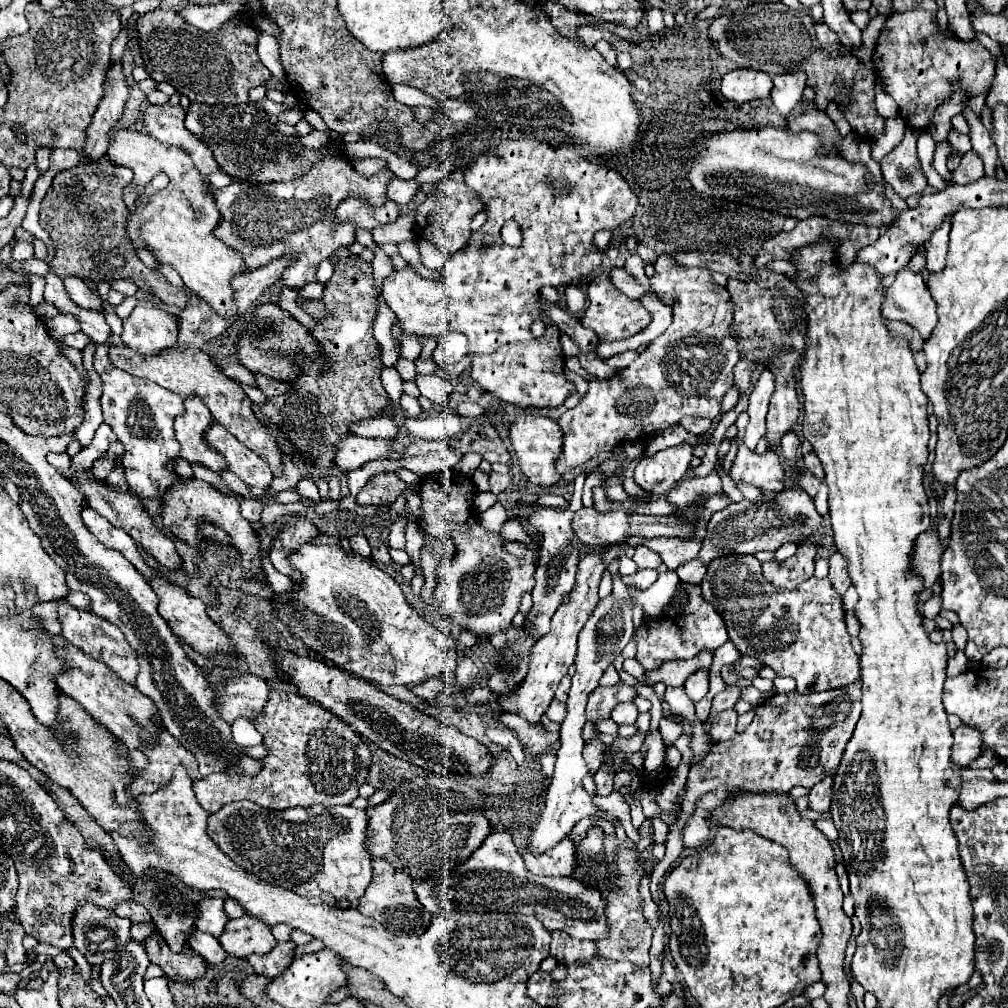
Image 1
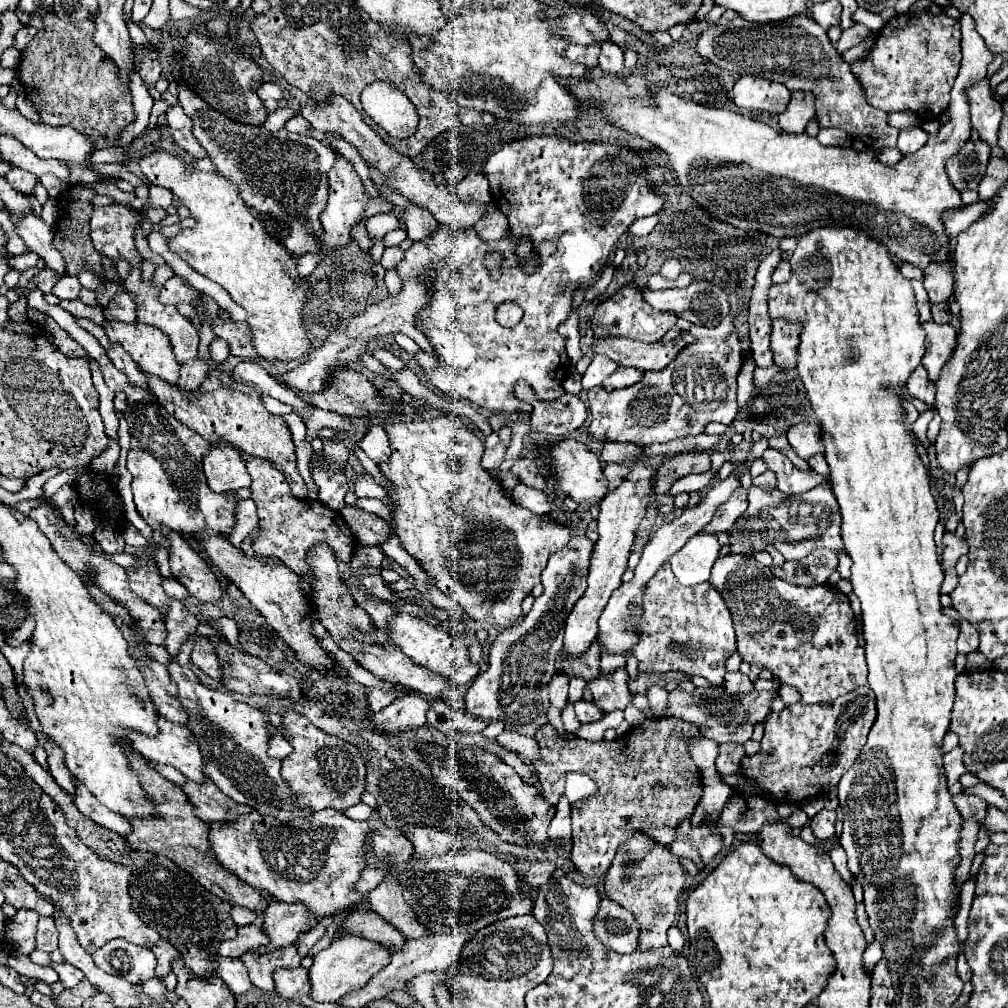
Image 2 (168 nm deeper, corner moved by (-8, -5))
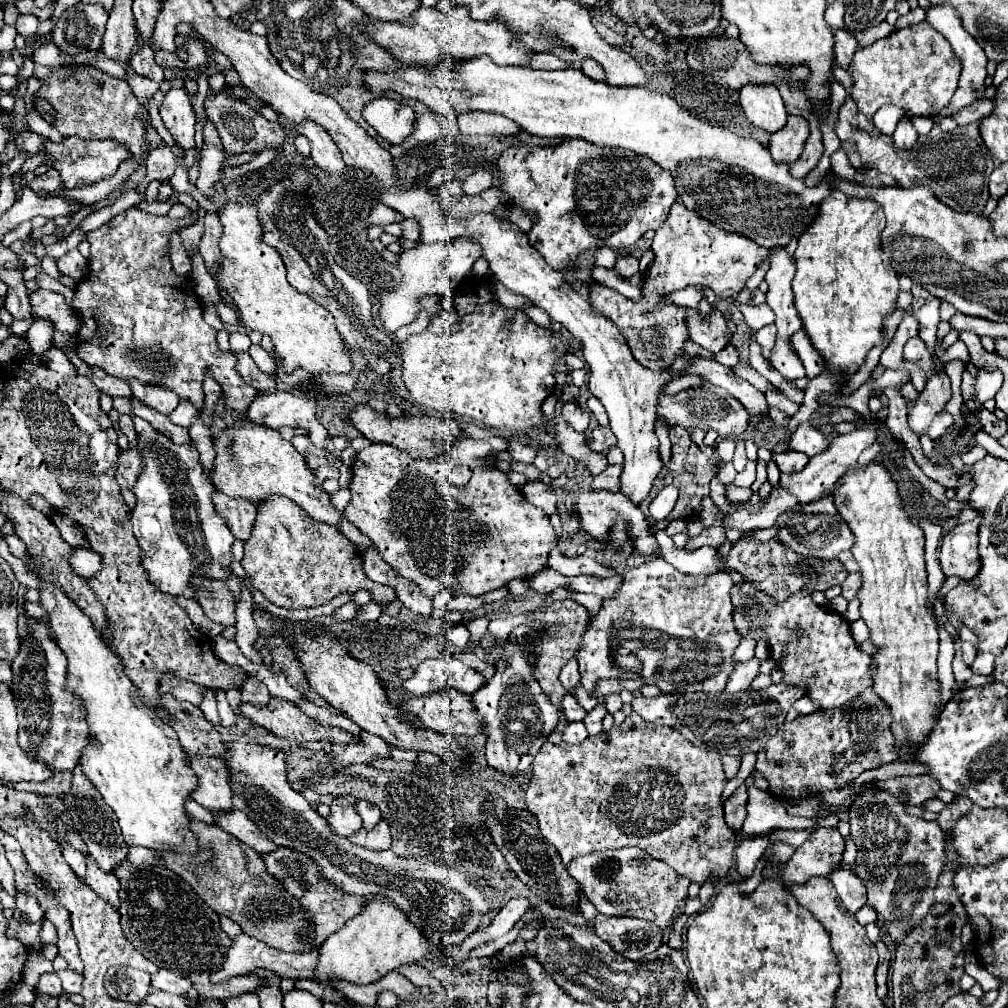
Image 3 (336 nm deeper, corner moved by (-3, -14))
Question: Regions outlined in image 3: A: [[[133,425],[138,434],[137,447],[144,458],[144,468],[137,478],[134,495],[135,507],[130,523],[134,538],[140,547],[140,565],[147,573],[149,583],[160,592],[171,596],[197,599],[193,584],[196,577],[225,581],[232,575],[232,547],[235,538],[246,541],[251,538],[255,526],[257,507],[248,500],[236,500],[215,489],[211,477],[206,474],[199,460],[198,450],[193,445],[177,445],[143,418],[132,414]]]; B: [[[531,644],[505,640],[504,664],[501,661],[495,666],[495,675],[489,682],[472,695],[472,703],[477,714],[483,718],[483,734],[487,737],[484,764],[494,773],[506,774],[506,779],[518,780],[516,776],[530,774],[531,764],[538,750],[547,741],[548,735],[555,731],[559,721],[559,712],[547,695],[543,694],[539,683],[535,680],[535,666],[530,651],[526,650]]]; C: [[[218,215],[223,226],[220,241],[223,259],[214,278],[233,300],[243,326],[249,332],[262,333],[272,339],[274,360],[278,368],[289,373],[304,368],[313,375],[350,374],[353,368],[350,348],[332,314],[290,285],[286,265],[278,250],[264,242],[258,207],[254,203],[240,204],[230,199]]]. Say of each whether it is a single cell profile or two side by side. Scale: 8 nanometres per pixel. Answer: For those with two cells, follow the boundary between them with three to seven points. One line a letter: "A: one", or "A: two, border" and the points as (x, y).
A: two, border (216, 490), (211, 495), (213, 506), (226, 523), (234, 539)
B: one
C: one

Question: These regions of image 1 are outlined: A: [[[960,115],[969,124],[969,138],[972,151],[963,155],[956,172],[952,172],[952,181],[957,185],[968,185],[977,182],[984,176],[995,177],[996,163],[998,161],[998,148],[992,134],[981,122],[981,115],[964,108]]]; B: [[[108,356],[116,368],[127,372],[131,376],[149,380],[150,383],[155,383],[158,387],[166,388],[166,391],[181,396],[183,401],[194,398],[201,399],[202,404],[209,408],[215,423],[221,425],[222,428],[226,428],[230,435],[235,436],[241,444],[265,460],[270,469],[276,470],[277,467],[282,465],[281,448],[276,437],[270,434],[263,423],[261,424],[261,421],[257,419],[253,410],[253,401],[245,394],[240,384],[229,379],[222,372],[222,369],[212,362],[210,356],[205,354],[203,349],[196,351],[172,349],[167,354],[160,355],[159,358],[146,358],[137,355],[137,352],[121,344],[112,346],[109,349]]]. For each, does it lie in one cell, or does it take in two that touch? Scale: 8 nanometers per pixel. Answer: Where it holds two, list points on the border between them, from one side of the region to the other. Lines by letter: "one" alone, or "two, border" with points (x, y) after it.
A: two, border (972, 151), (982, 161), (985, 175)
B: one

